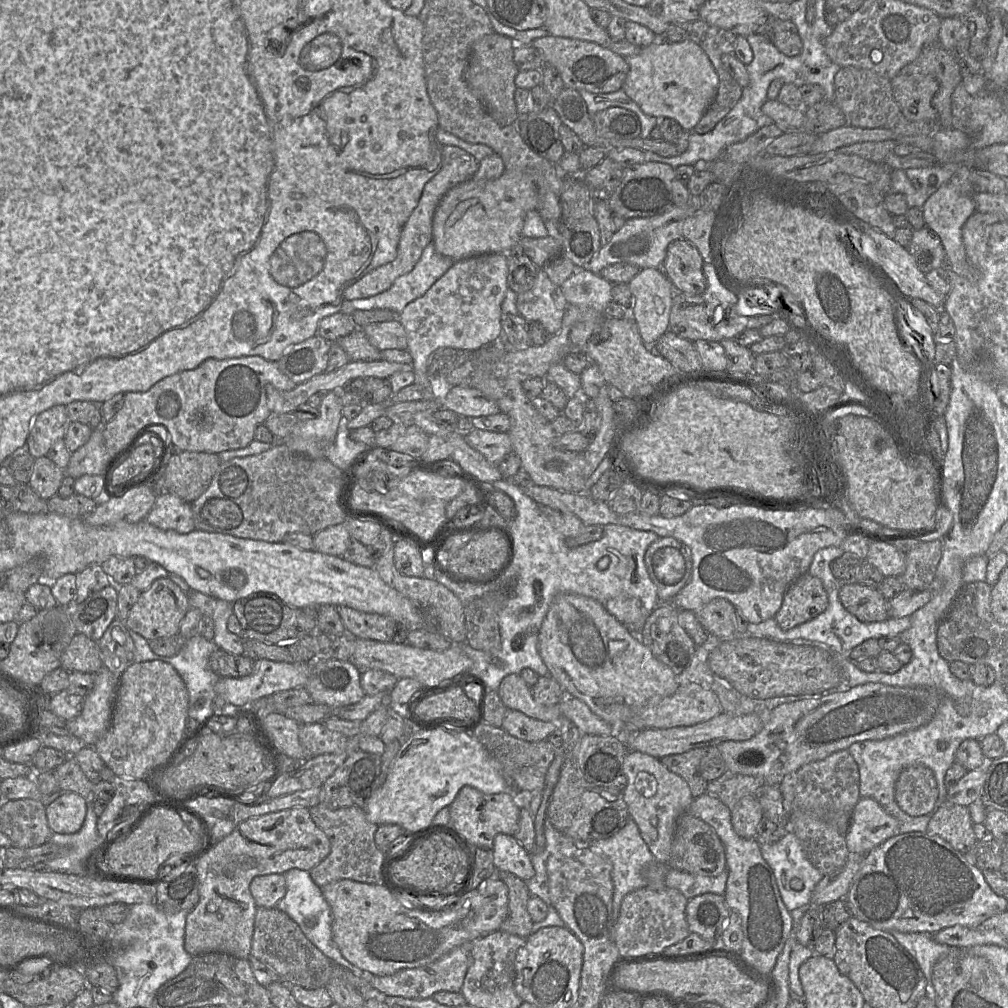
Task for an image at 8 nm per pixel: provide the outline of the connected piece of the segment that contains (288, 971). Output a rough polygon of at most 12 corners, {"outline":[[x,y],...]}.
{"outline":[[257,907],[250,956],[287,985],[367,979],[325,956],[292,918]]}

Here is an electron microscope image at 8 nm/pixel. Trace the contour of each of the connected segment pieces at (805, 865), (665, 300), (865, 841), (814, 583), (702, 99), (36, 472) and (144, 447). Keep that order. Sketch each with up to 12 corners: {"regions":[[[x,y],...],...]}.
{"regions":[[[787,830],[760,846],[791,912],[811,905],[824,874]],[[662,269],[628,283],[645,345],[669,330],[674,287]],[[861,797],[846,834],[867,854],[896,835],[897,819]],[[806,572],[788,587],[774,619],[789,630],[827,607],[822,581]],[[690,39],[626,60],[622,89],[649,116],[692,131],[717,73]],[[48,457],[35,459],[28,485],[42,499],[57,495],[65,475]],[[146,433],[112,473],[111,484],[154,467],[164,440]]]}

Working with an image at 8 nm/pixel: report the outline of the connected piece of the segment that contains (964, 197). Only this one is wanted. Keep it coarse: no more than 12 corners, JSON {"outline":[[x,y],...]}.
{"outline":[[959,167],[921,208],[941,240],[945,265],[973,277],[962,227],[976,212],[969,182]]}

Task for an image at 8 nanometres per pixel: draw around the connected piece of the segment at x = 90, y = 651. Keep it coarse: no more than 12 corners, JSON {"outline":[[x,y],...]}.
{"outline":[[77,633],[60,667],[96,673],[103,667],[98,642]]}

